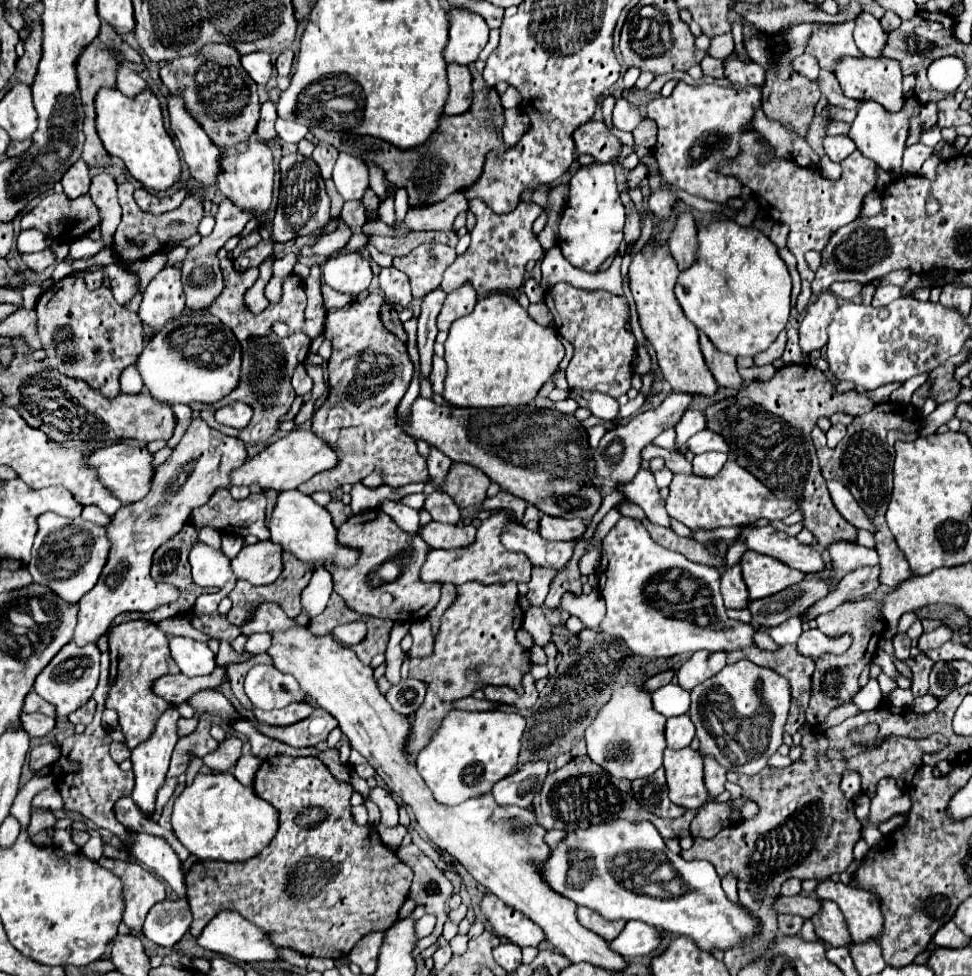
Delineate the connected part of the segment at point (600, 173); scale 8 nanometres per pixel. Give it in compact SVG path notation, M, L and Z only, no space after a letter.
M611 164L583 166L571 178L571 194L559 224L559 248L563 256L585 272L599 272L599 266L613 256L623 242L625 208L619 198L615 168Z

